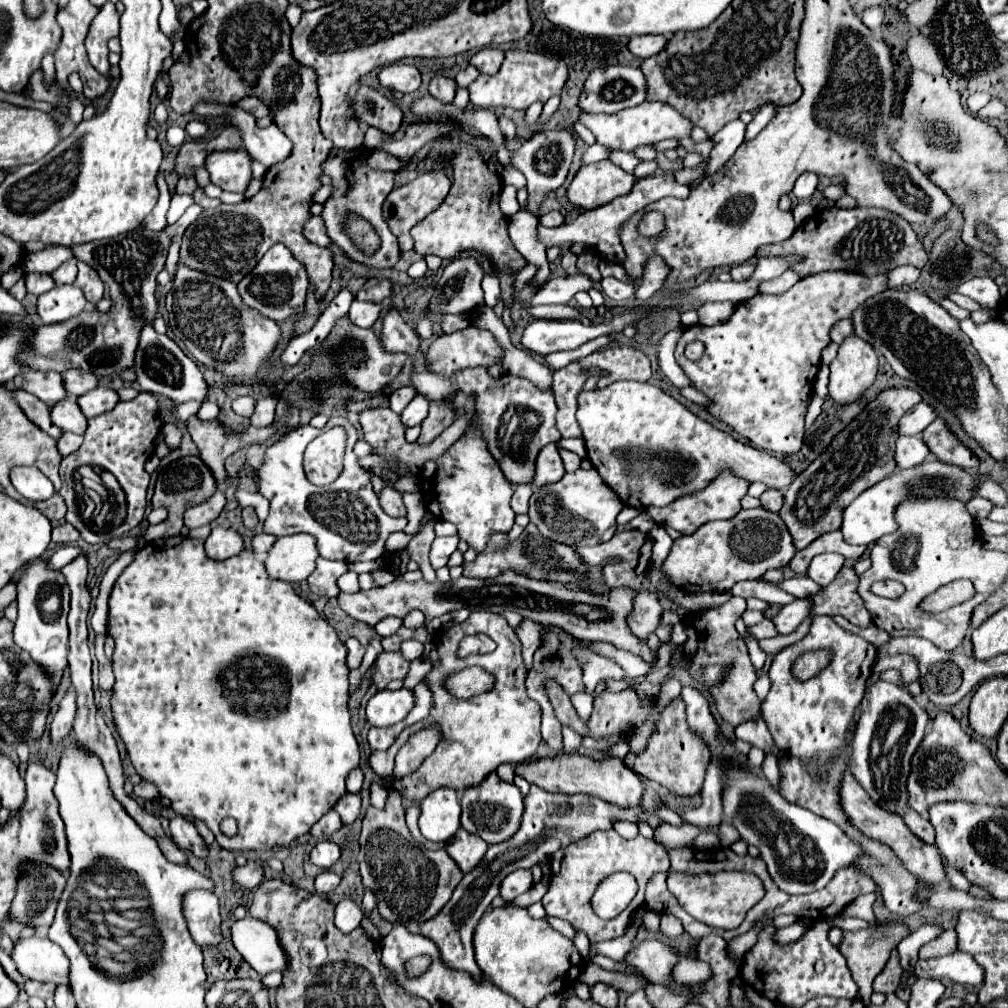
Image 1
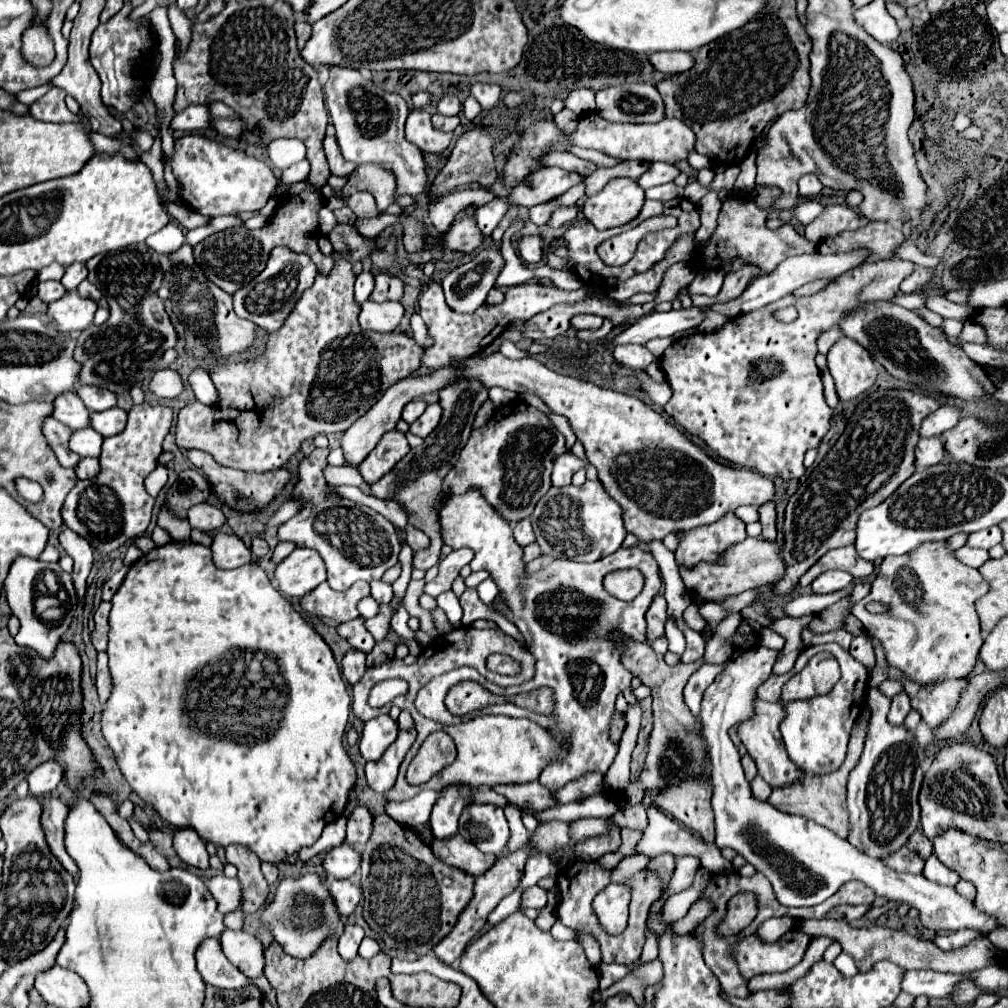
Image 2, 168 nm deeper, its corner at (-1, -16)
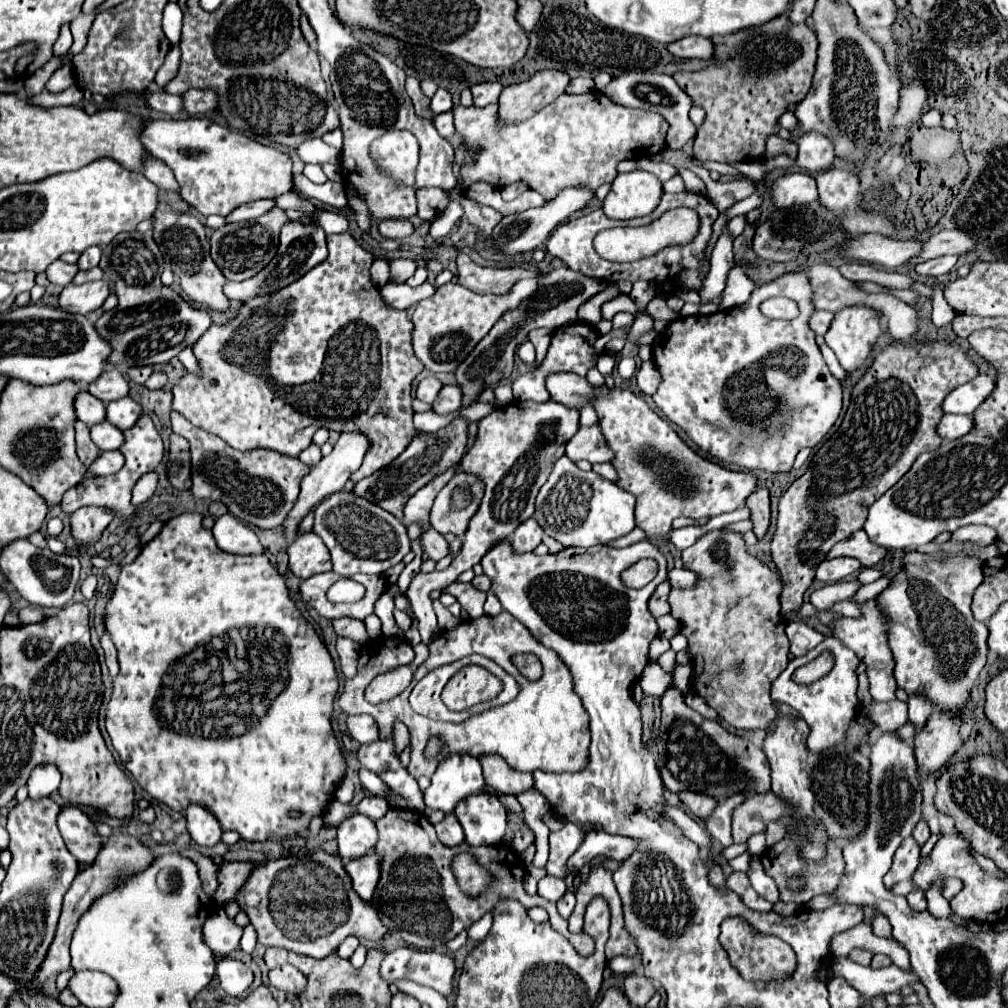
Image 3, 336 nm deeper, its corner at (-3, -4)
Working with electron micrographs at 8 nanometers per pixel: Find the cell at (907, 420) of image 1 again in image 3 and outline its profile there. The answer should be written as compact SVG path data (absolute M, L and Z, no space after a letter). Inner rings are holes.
M977 376L971 382L955 388L945 400L943 400L943 412L945 414L973 414L975 408L991 394L995 388L995 380L991 376Z

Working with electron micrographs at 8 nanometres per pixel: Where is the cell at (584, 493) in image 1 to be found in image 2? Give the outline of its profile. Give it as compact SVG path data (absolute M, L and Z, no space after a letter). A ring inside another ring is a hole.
M587 480L583 486L551 486L549 492L535 506L535 512L531 514L531 526L535 530L537 544L545 556L567 558L575 562L595 562L603 556L609 556L621 548L627 536L627 530L623 526L623 508L605 492L599 480ZM563 494L577 502L577 514L581 524L563 524Z

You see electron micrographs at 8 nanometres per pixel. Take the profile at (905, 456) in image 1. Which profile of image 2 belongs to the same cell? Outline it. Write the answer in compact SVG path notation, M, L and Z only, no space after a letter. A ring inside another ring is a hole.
M941 436L921 438L917 444L917 468L927 468L945 458L945 442Z

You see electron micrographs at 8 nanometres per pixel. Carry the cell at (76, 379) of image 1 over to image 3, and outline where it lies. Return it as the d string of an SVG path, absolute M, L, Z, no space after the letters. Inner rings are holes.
M107 366L99 380L91 382L89 388L87 388L91 394L95 394L95 398L103 400L105 404L111 402L111 400L119 400L123 396L129 394L129 382L121 376L121 372L113 366Z

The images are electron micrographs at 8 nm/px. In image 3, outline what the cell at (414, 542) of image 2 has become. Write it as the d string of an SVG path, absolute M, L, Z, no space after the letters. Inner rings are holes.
M429 528L427 532L421 534L421 544L423 544L425 554L429 554L429 558L435 562L439 562L449 550L449 544L445 542L445 538L439 532L435 532L433 528Z

